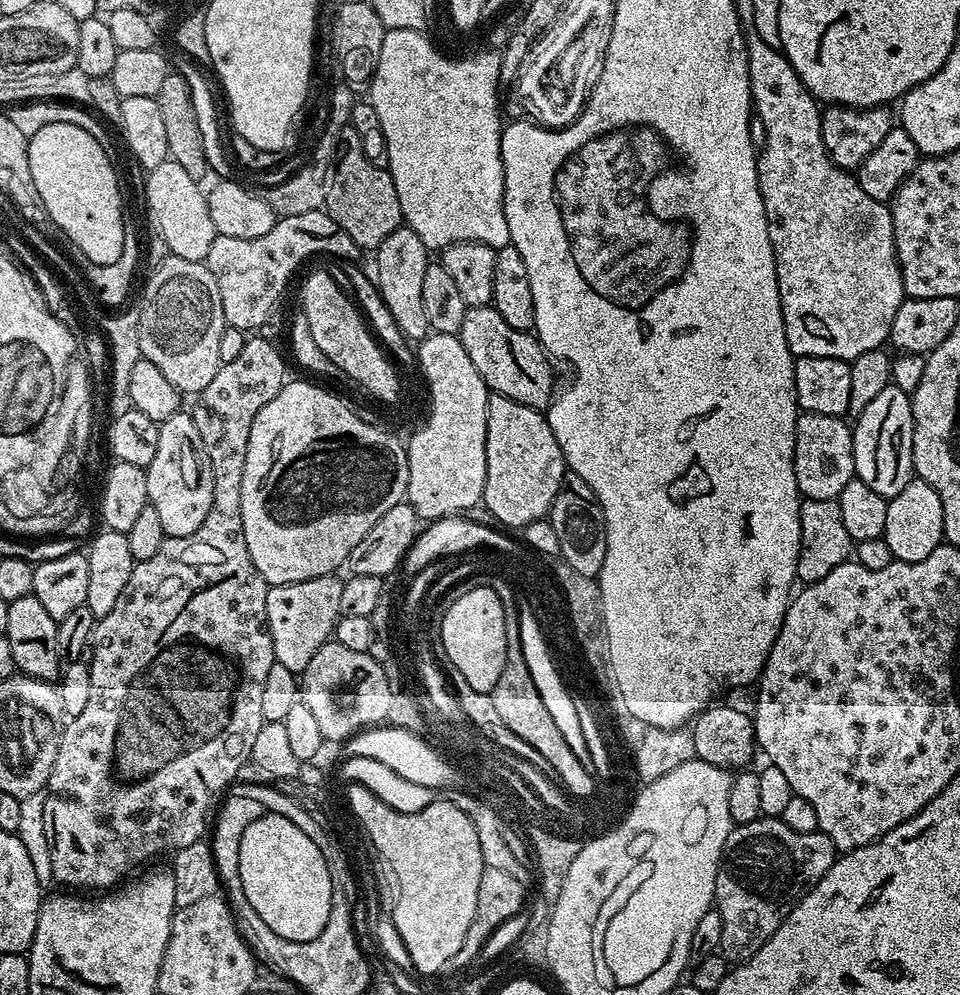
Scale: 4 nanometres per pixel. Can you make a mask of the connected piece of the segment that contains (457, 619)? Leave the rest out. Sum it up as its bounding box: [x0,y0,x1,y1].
[442,588,506,694]

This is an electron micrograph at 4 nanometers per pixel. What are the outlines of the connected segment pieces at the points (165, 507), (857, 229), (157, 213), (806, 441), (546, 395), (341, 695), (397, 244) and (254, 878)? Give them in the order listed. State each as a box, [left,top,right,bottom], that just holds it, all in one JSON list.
[[146,411,214,536],[748,38,906,362],[144,158,218,261],[794,411,856,500],[458,306,558,410],[300,642,390,742],[374,226,430,342],[240,814,328,939]]

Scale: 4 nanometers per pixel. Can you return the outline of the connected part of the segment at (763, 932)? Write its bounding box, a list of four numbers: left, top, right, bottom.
[715,818,838,962]

